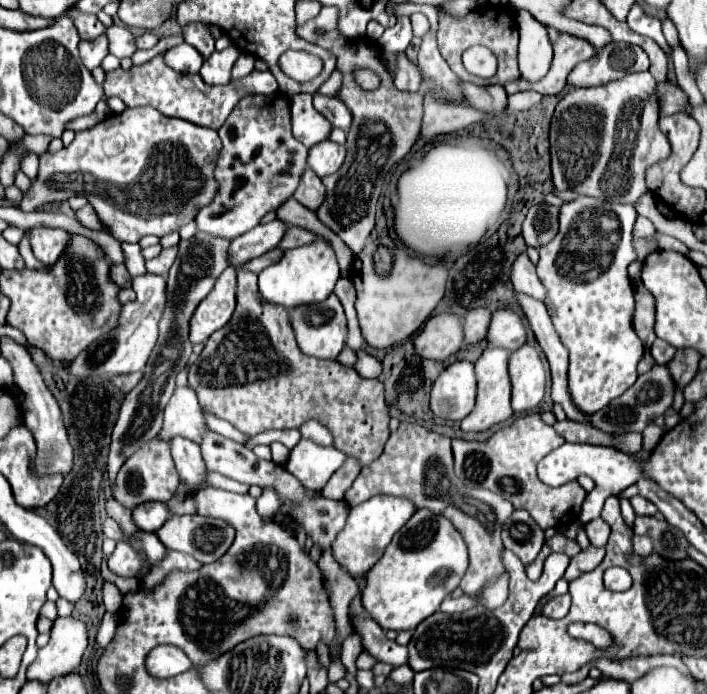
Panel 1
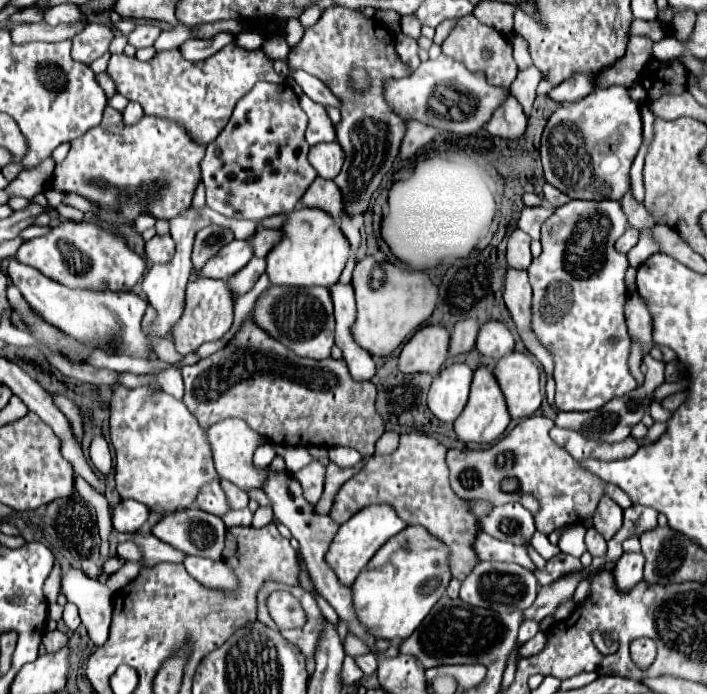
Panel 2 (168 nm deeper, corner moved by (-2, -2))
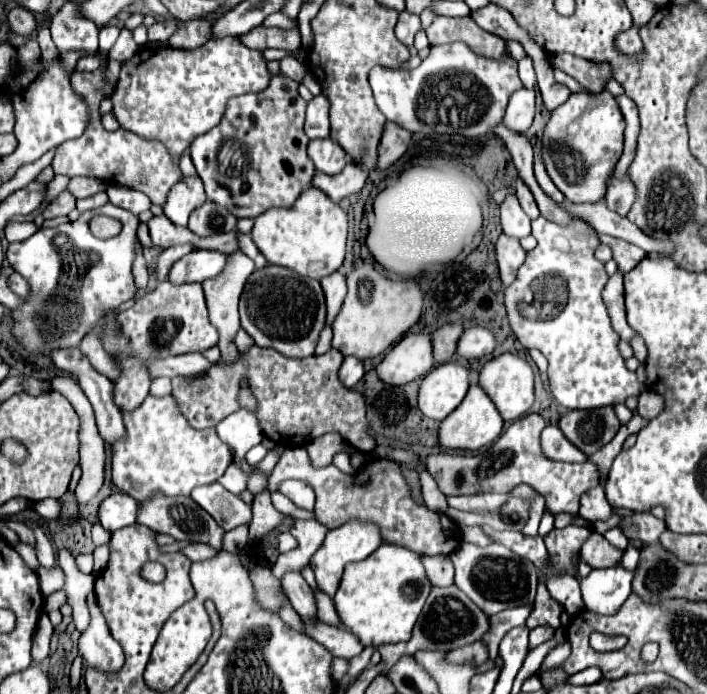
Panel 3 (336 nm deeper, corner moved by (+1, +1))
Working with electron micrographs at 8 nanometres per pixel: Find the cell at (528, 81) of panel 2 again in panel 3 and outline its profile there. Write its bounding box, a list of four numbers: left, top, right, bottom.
[503,87,535,133]

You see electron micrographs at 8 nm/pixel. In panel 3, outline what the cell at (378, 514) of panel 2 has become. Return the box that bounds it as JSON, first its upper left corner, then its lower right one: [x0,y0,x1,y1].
[309,521,381,597]

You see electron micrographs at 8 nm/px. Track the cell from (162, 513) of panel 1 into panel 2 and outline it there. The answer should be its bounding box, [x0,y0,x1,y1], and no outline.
[112,500,150,534]

